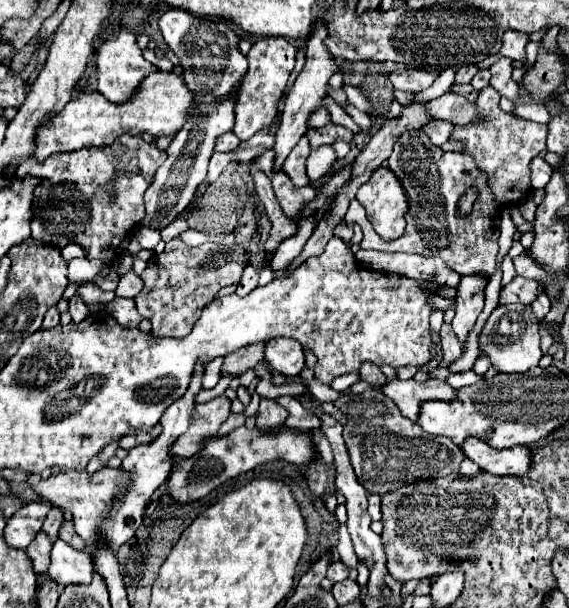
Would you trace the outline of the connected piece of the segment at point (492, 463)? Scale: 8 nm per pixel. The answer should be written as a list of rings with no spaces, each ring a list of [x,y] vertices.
[[[477,437],[465,439],[461,447],[471,461],[493,475],[525,475],[529,471],[529,463],[533,461],[529,447],[511,447],[497,451]]]

